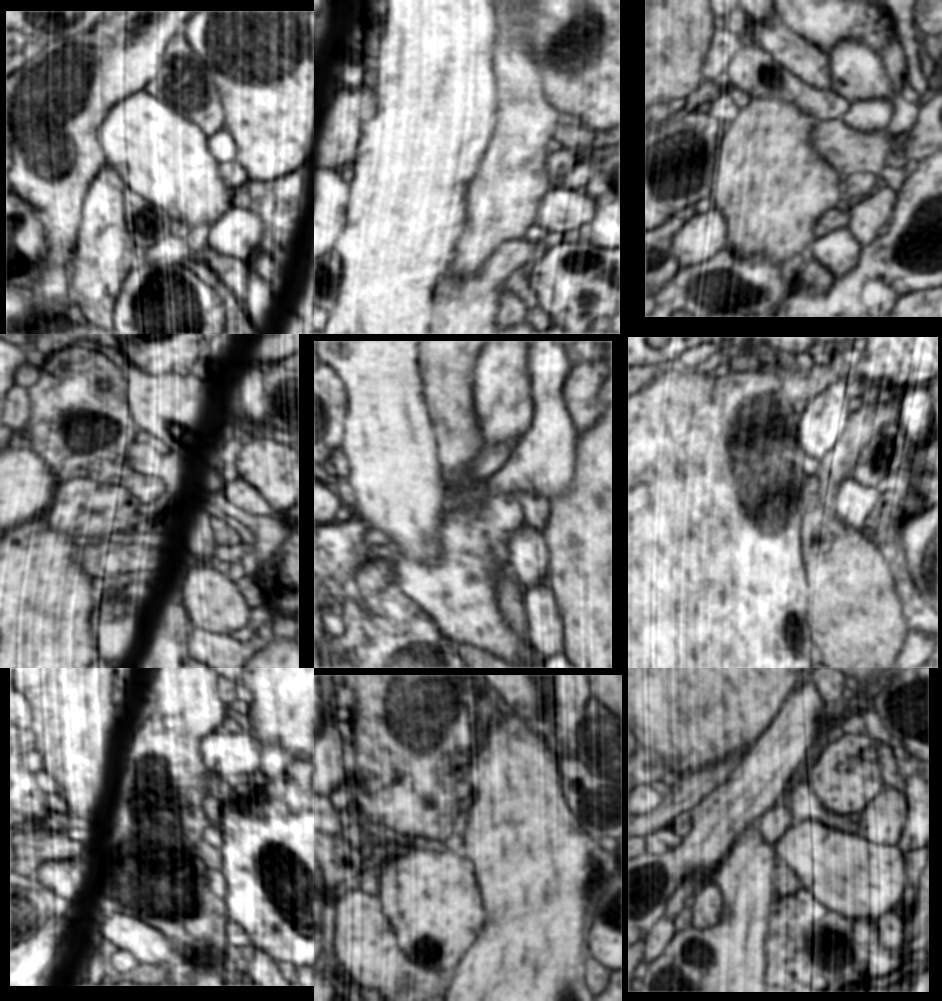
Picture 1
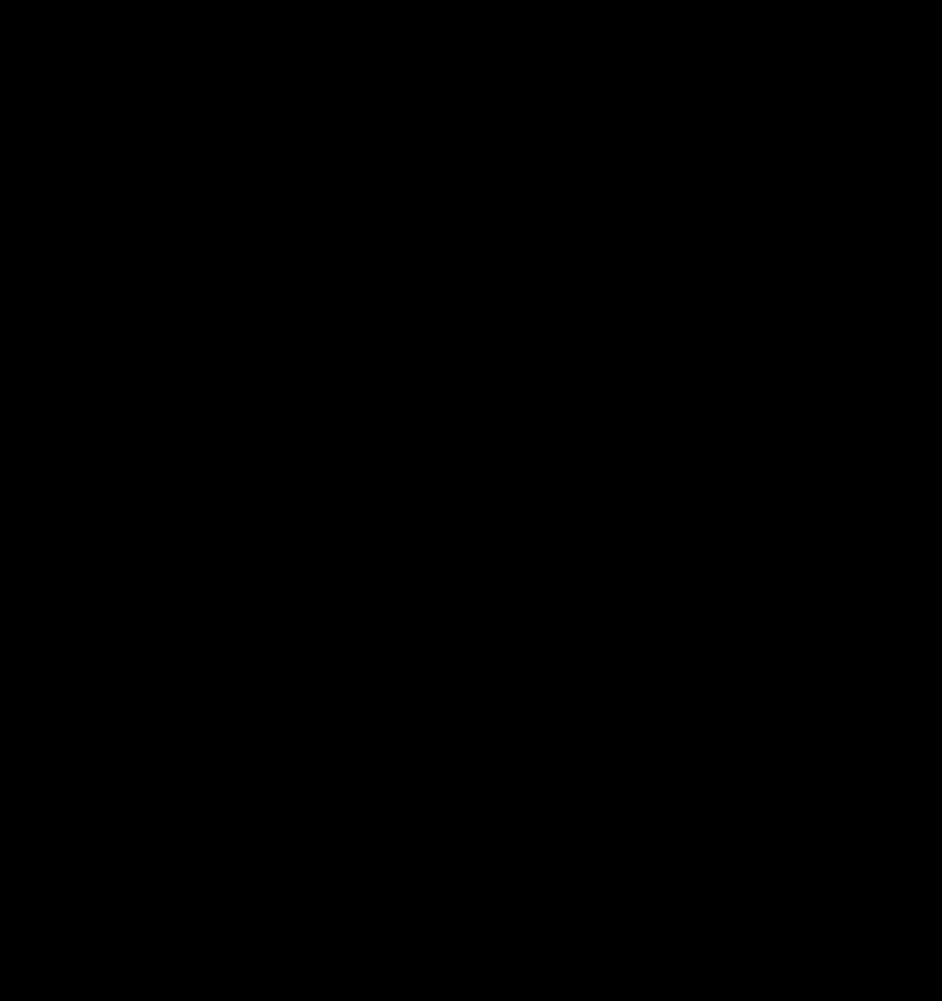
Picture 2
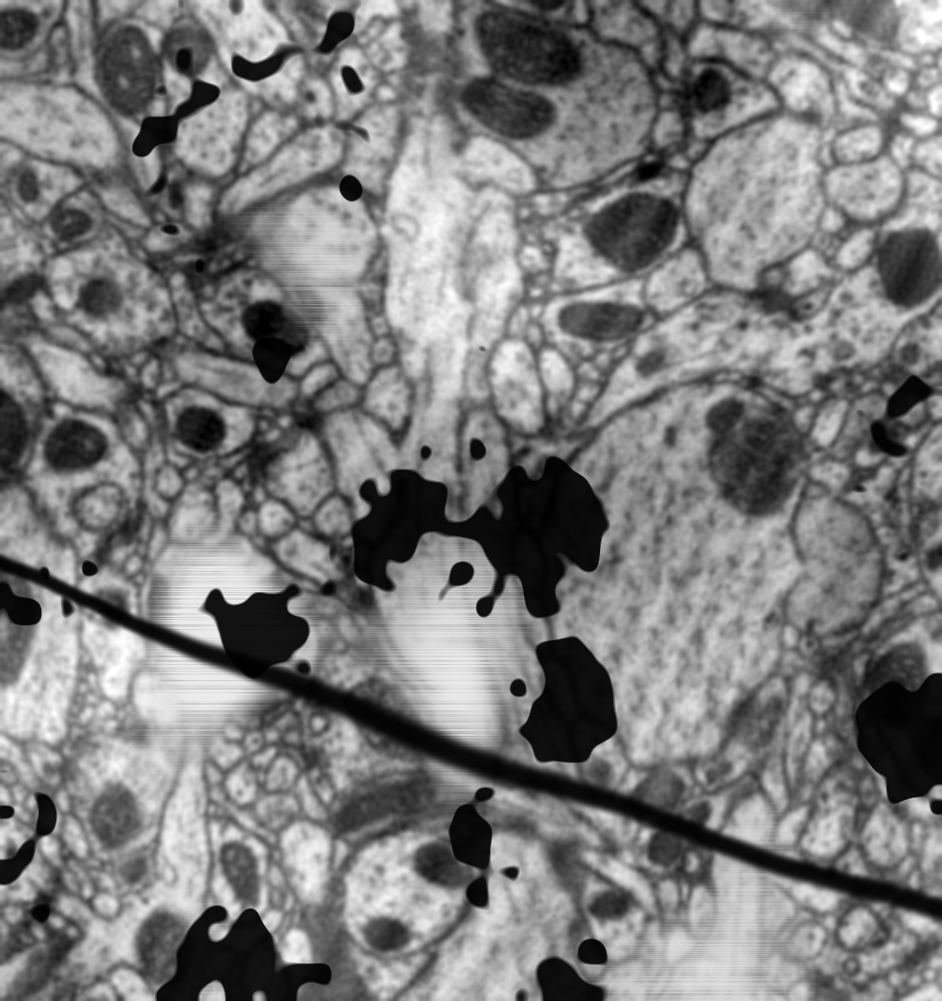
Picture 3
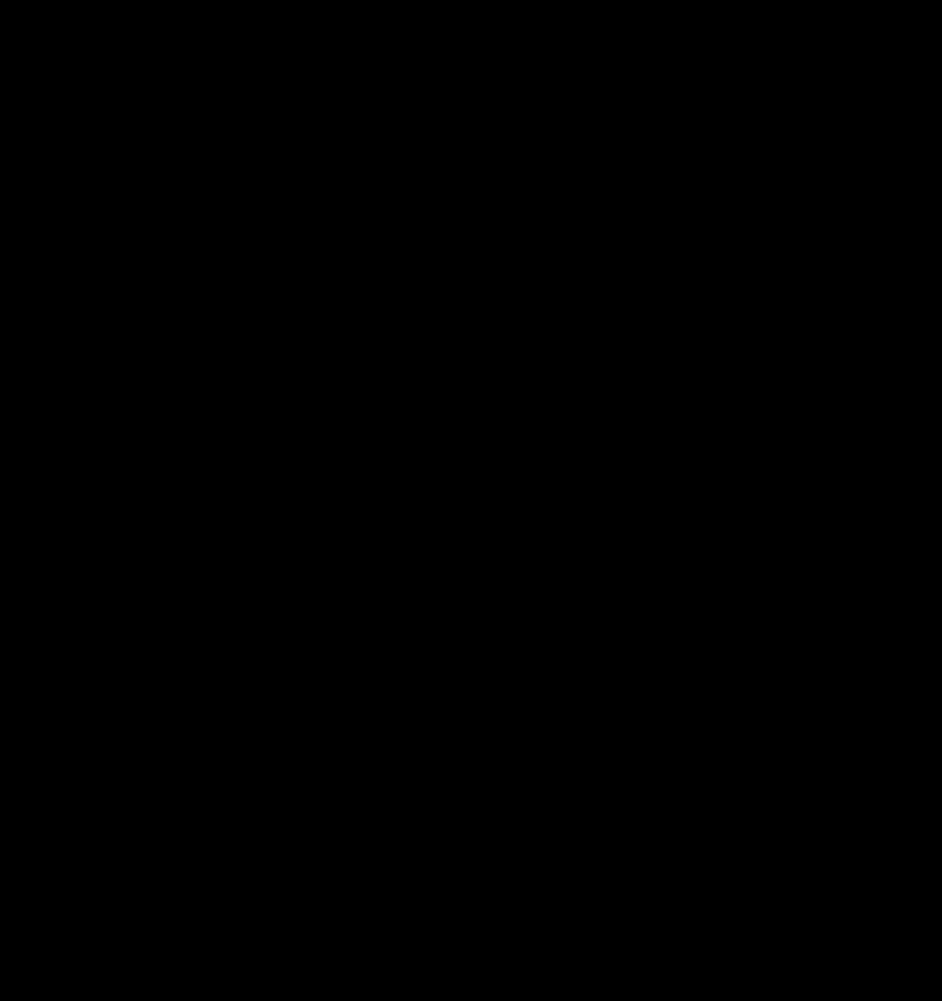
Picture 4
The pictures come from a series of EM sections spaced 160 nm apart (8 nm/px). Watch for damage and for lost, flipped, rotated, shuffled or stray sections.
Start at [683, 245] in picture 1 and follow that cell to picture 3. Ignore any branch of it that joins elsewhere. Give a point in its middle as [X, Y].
[678, 283]

